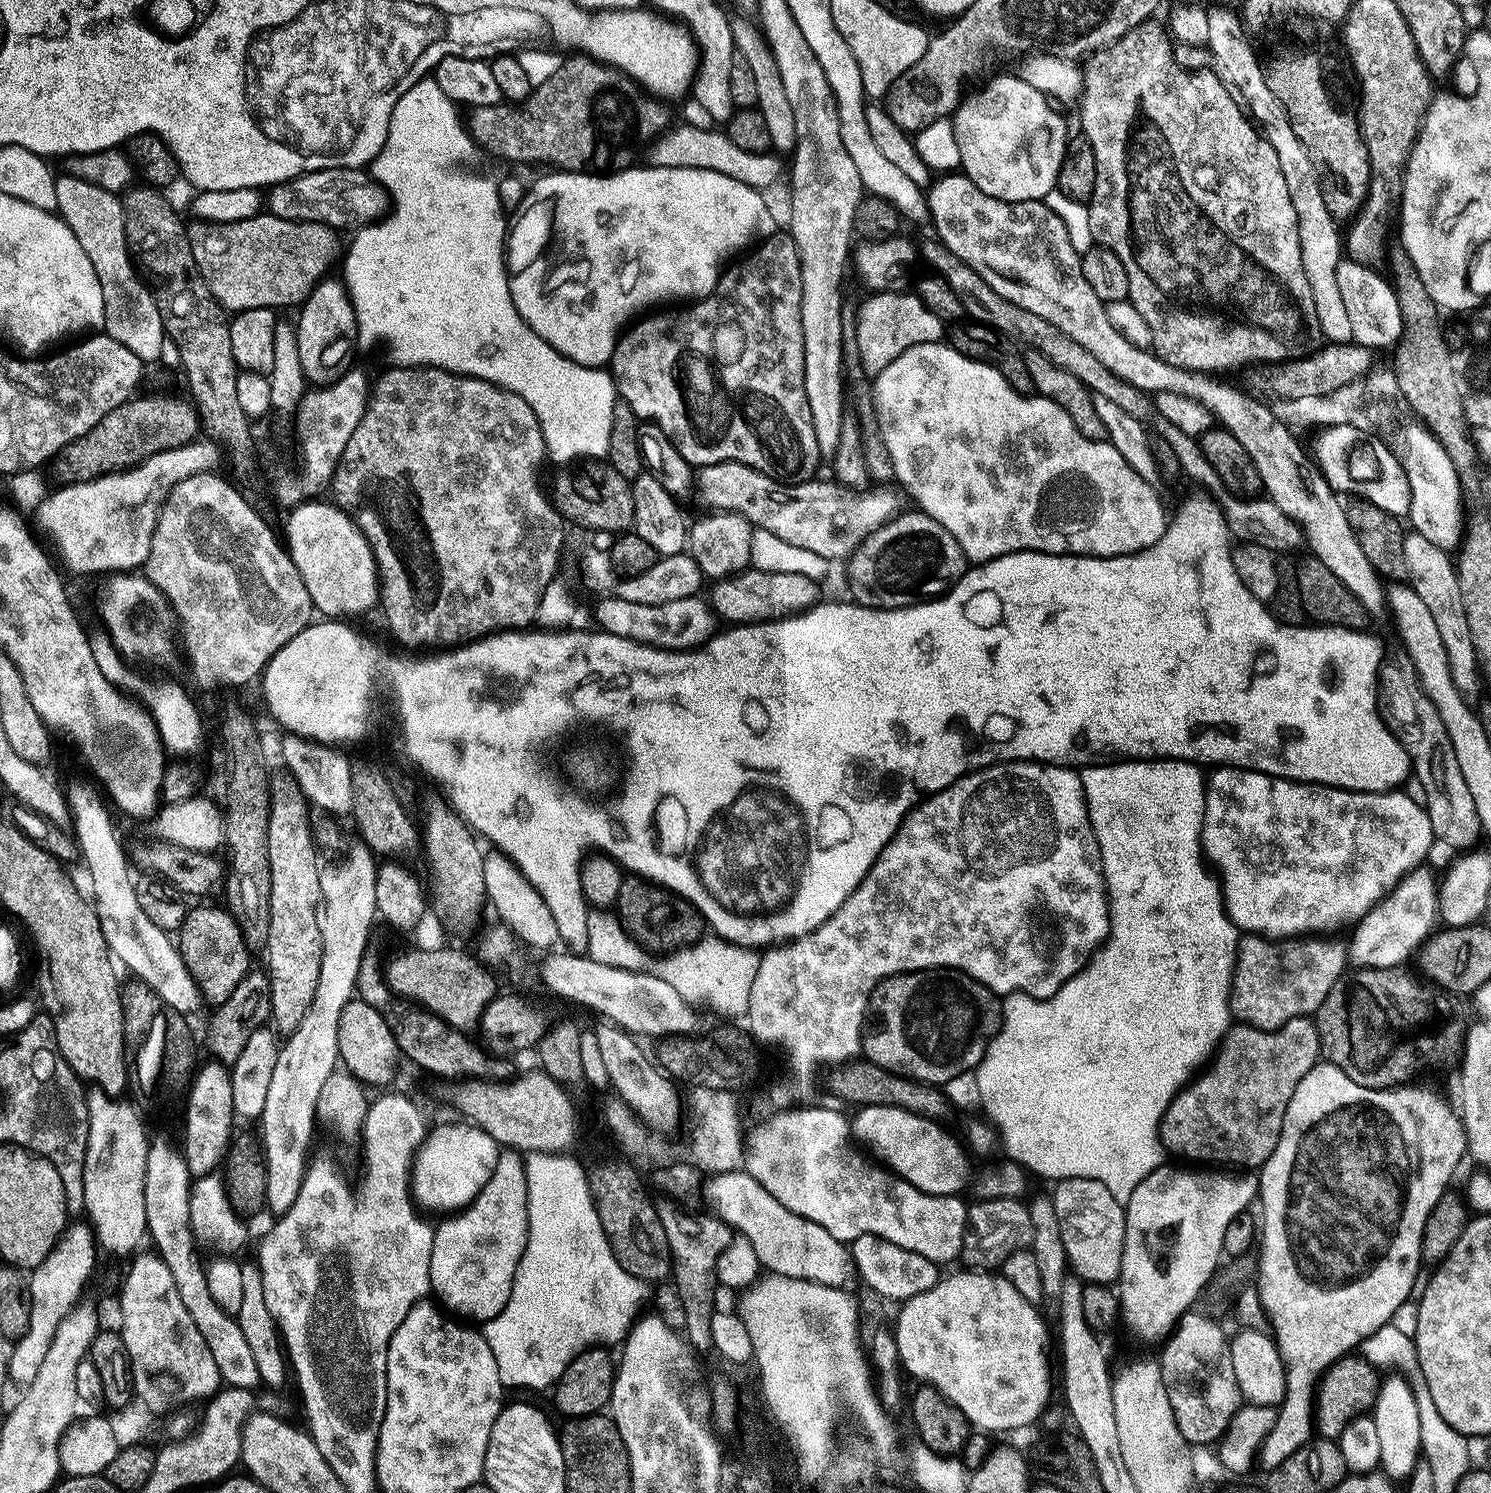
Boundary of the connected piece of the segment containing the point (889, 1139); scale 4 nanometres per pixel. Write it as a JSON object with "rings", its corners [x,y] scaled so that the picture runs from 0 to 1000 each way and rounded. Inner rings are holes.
{"rings":[[[578,742],[573,746],[573,763],[577,767],[579,766],[591,780],[595,781],[604,790],[610,792],[610,794],[624,801],[644,801],[649,793],[650,795],[650,772],[647,767],[645,764],[644,767],[634,756],[630,756],[633,754],[628,751],[618,749],[616,752],[612,745],[602,742]]]}

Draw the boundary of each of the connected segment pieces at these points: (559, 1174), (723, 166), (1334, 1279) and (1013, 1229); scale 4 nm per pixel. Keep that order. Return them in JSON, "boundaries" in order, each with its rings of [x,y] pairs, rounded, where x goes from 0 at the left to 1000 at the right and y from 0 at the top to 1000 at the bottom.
{"boundaries":[[[[356,772],[353,779],[353,785],[354,790],[355,800],[355,833],[352,840],[347,848],[346,852],[344,867],[339,877],[333,883],[324,887],[323,891],[327,898],[327,900],[331,905],[332,912],[334,912],[335,920],[339,930],[349,930],[350,931],[366,931],[371,930],[376,924],[377,920],[383,915],[392,905],[396,904],[400,902],[404,902],[409,899],[416,901],[421,897],[425,887],[429,882],[429,877],[433,869],[437,865],[437,861],[432,857],[427,857],[424,854],[420,853],[416,847],[413,843],[411,839],[410,833],[408,828],[404,824],[403,816],[401,816],[400,806],[398,805],[396,796],[394,795],[394,786],[391,785],[390,781],[384,776],[385,775],[380,773],[370,772]]],[[[461,84],[455,86],[450,90],[446,90],[437,100],[437,112],[459,113],[460,114],[481,115],[482,117],[487,117],[487,119],[492,119],[495,122],[508,127],[518,126],[522,122],[522,106],[524,106],[522,104],[509,104],[508,103],[500,103],[500,100],[496,100],[496,98],[492,98],[492,95],[490,95],[490,92],[483,87],[474,88],[474,87],[468,87]]],[[[886,711],[883,713],[876,722],[873,722],[873,727],[868,730],[868,735],[865,738],[865,743],[863,743],[863,752],[860,754],[860,762],[857,765],[857,770],[849,778],[844,786],[845,800],[844,808],[848,808],[846,814],[846,830],[844,833],[845,837],[845,857],[844,862],[846,875],[850,879],[852,891],[860,910],[863,916],[864,932],[858,944],[854,958],[848,963],[844,973],[844,981],[848,987],[854,986],[863,977],[871,974],[881,964],[881,962],[881,941],[883,940],[883,929],[886,922],[891,917],[895,915],[899,910],[903,909],[909,902],[914,901],[915,898],[934,886],[936,881],[942,876],[942,873],[947,868],[950,863],[950,857],[952,855],[952,849],[955,846],[955,827],[956,818],[959,818],[959,813],[967,805],[967,802],[972,800],[974,790],[979,782],[982,774],[985,774],[985,761],[982,758],[982,751],[979,747],[974,745],[974,742],[960,729],[947,729],[950,727],[940,727],[938,729],[917,729],[911,727],[897,714]]],[[[659,804],[649,810],[649,823],[647,827],[645,844],[652,851],[668,851],[677,840],[691,837],[693,822],[690,807],[683,804]]]]}

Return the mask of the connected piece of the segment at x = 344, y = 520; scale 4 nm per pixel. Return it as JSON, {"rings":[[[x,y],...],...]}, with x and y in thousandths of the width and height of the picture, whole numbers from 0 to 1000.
{"rings":[[[205,336],[199,338],[192,344],[193,352],[189,356],[192,362],[192,369],[196,373],[200,384],[205,388],[205,395],[210,402],[211,409],[215,413],[222,414],[225,417],[231,417],[233,413],[244,413],[256,407],[255,401],[255,380],[252,378],[252,372],[248,363],[243,358],[243,355],[225,337],[212,338],[215,336]]]}

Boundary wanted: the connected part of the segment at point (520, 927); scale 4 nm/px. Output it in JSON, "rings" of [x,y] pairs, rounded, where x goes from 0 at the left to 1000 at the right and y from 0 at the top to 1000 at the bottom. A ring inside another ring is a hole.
{"rings":[[[332,569],[327,570],[325,576],[325,588],[326,588],[327,603],[329,608],[333,608],[335,612],[333,614],[339,618],[345,624],[347,629],[351,632],[352,630],[354,633],[364,636],[370,634],[372,631],[373,632],[374,619],[365,602],[358,596],[357,592],[337,571]]]}

